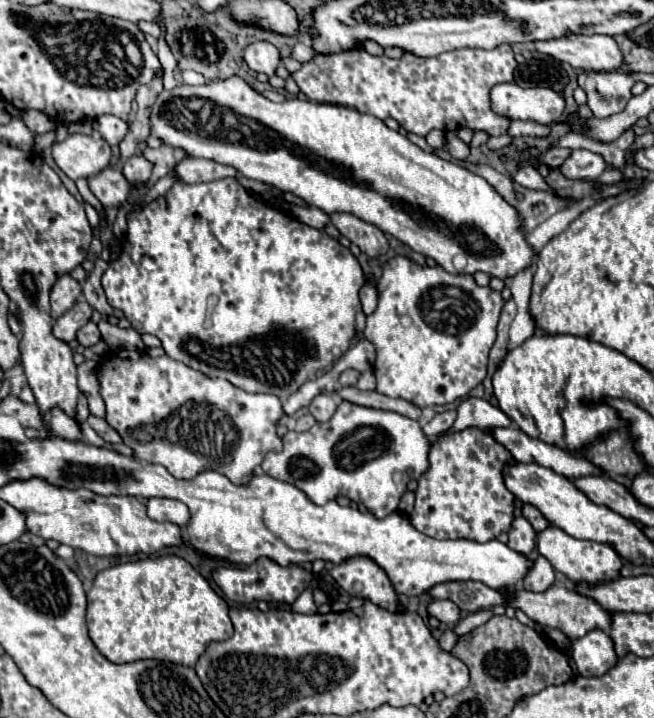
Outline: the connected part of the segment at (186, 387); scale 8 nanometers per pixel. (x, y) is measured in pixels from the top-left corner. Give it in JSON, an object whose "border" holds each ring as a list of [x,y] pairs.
{"border":[[[120,350],[110,354],[100,368],[100,394],[106,404],[106,422],[122,436],[122,442],[134,450],[134,458],[140,462],[162,464],[174,478],[190,480],[202,470],[218,470],[220,462],[220,474],[224,474],[230,482],[238,486],[248,484],[254,476],[254,468],[262,464],[264,456],[268,452],[282,450],[282,440],[276,434],[276,426],[284,416],[280,398],[272,394],[244,392],[224,378],[210,378],[168,356],[152,358],[138,350]]]}

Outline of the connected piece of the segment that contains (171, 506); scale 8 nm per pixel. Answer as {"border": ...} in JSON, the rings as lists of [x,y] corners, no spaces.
{"border":[[[150,498],[146,506],[148,506],[148,516],[156,522],[172,522],[172,524],[183,527],[190,520],[190,510],[180,500]]]}

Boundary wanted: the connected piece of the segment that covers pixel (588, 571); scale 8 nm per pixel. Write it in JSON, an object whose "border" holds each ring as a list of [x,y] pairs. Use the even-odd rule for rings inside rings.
{"border":[[[554,526],[546,528],[544,532],[538,532],[538,552],[572,582],[586,582],[590,586],[598,586],[598,584],[620,578],[622,558],[612,546],[592,542],[592,540],[578,540]]]}

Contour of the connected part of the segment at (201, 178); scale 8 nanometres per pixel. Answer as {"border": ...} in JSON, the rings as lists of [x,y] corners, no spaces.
{"border":[[[186,158],[176,164],[176,172],[180,180],[192,184],[192,182],[210,182],[220,180],[226,176],[238,176],[238,170],[228,164],[220,164],[206,158]]]}

